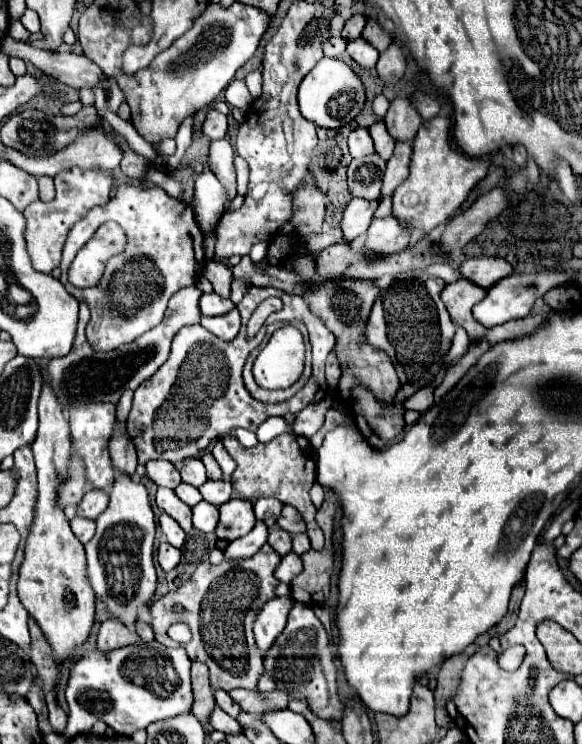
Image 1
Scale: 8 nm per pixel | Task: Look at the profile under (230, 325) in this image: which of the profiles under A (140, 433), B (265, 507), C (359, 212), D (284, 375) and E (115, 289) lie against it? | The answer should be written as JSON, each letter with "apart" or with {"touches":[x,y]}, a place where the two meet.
{"A":{"touches":[222,338]},"B":"apart","C":"apart","D":"apart","E":"apart"}

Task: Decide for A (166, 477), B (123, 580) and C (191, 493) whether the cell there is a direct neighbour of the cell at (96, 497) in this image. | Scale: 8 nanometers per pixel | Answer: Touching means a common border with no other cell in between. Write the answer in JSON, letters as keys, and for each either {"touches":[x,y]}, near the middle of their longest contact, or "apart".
{"A":"apart","B":{"touches":[106,506]},"C":"apart"}

